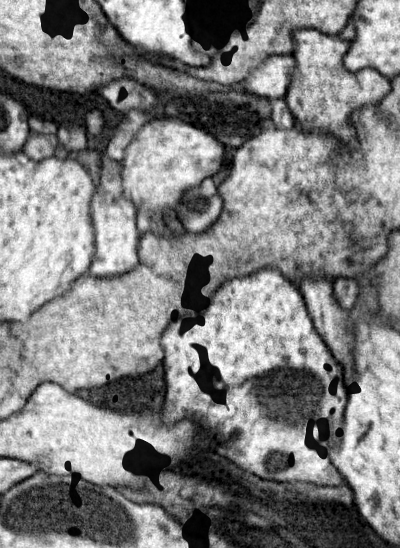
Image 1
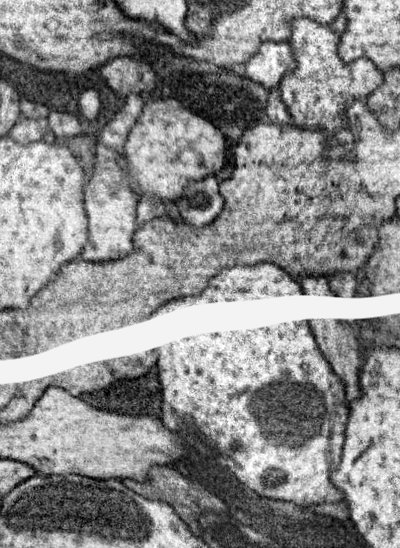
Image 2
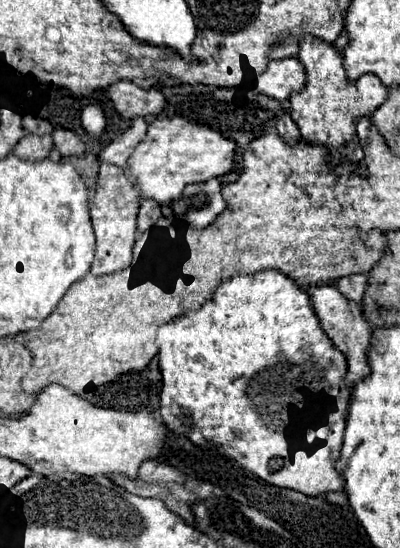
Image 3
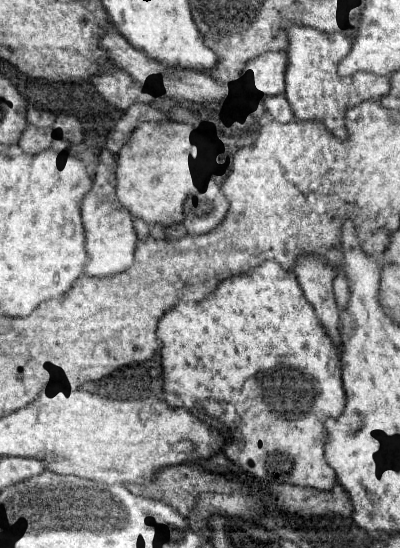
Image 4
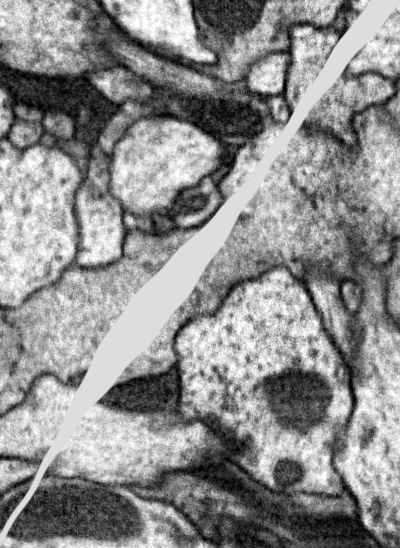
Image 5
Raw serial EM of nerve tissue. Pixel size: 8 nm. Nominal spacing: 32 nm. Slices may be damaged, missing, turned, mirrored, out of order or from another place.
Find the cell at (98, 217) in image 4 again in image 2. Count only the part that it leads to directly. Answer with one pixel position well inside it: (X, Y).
(110, 201)

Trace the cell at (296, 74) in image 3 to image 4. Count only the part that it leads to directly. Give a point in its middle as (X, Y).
(265, 75)

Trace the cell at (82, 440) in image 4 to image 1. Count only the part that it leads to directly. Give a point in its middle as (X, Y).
(60, 433)

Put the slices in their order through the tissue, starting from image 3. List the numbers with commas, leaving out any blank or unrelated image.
3, 2, 1, 5, 4

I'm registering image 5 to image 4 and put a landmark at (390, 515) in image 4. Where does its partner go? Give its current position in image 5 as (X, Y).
(396, 518)

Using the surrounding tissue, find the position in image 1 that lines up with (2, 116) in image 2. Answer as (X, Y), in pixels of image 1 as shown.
(13, 135)

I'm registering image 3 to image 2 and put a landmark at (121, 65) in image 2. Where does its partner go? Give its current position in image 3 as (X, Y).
(126, 87)

